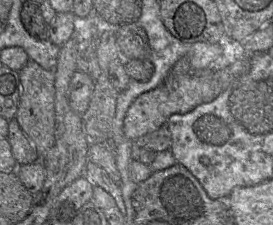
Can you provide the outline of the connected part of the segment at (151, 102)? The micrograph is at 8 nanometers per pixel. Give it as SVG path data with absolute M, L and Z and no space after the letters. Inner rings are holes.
M245 50L242 58L222 68L206 68L183 75L169 75L156 89L141 94L132 102L123 122L125 137L133 142L140 141L145 134L165 125L171 115L186 114L201 104L211 102L232 81L249 72L253 55L253 52Z

